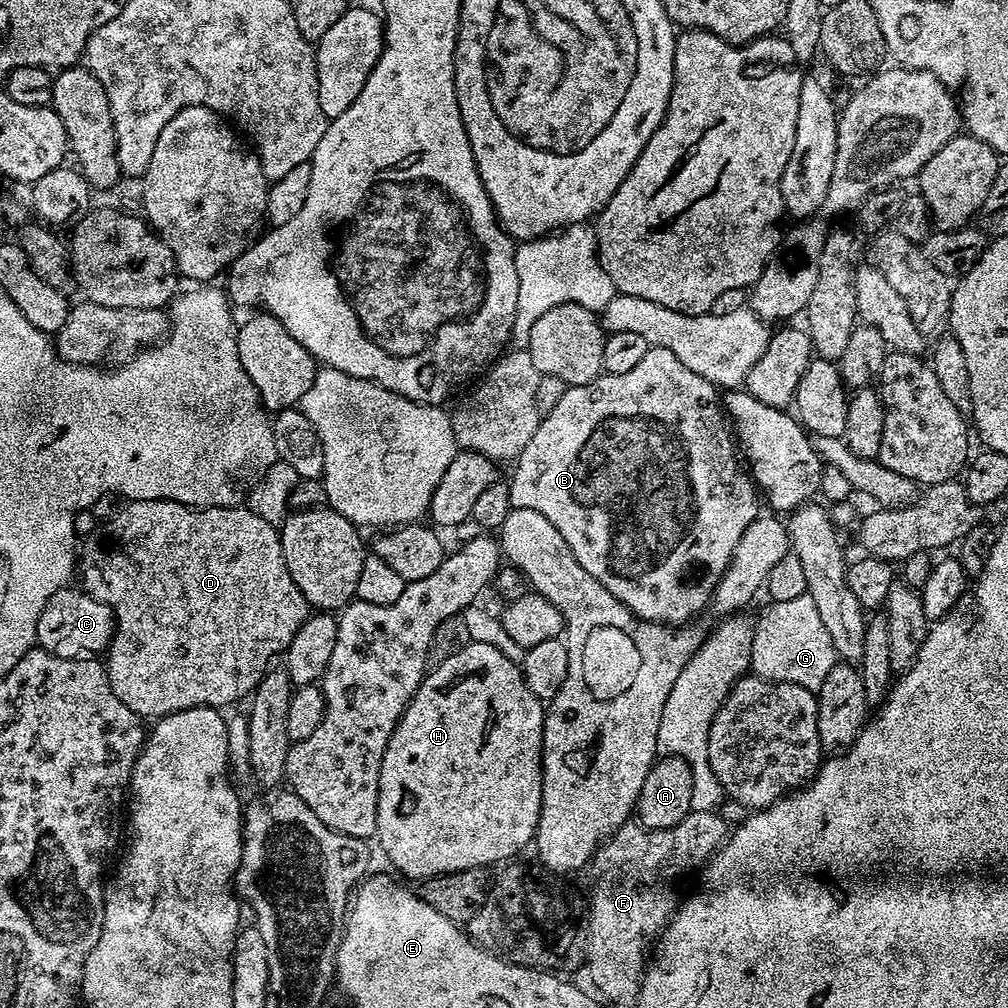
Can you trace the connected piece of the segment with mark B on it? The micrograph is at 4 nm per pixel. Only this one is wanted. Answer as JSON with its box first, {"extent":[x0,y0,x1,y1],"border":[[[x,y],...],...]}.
{"extent":[507,347,758,626],"border":[[[649,347],[646,358],[642,358],[642,362],[634,366],[634,370],[626,370],[626,374],[601,374],[588,384],[565,387],[558,406],[554,406],[550,414],[542,417],[538,430],[534,430],[534,438],[526,442],[526,450],[522,450],[522,454],[516,457],[516,469],[513,470],[512,480],[509,479],[507,485],[513,508],[539,508],[542,514],[546,514],[546,518],[554,522],[558,531],[564,533],[566,542],[570,550],[574,550],[574,558],[578,558],[582,570],[602,582],[602,586],[606,586],[606,590],[610,590],[610,594],[614,594],[614,598],[625,604],[639,620],[684,626],[695,621],[692,619],[703,608],[707,609],[711,605],[712,595],[716,593],[718,582],[727,570],[746,526],[750,526],[750,522],[757,518],[758,488],[753,477],[744,468],[740,469],[740,462],[742,464],[725,409],[722,407],[722,396],[716,385],[706,382],[706,378],[701,378],[684,363],[678,362],[678,357],[670,354],[670,350]]]}

